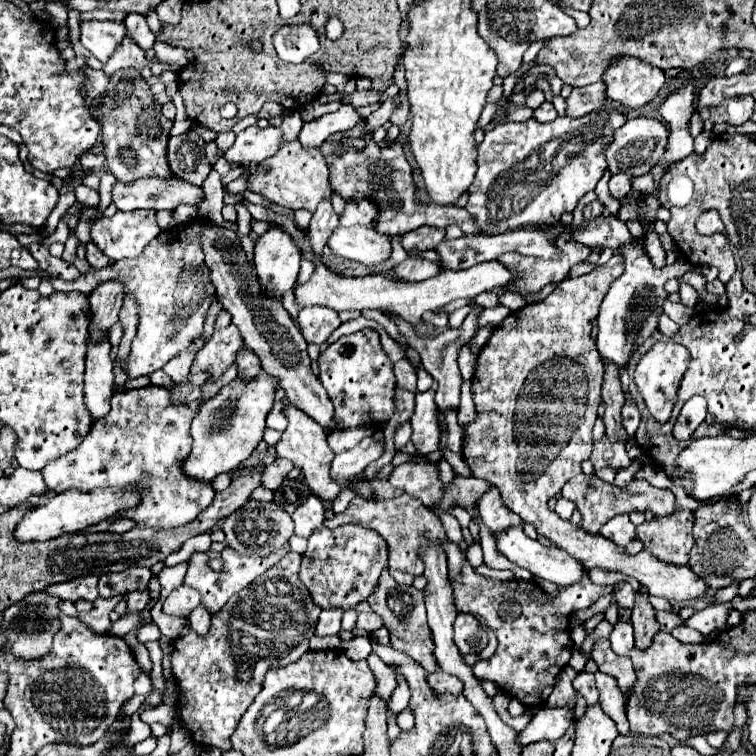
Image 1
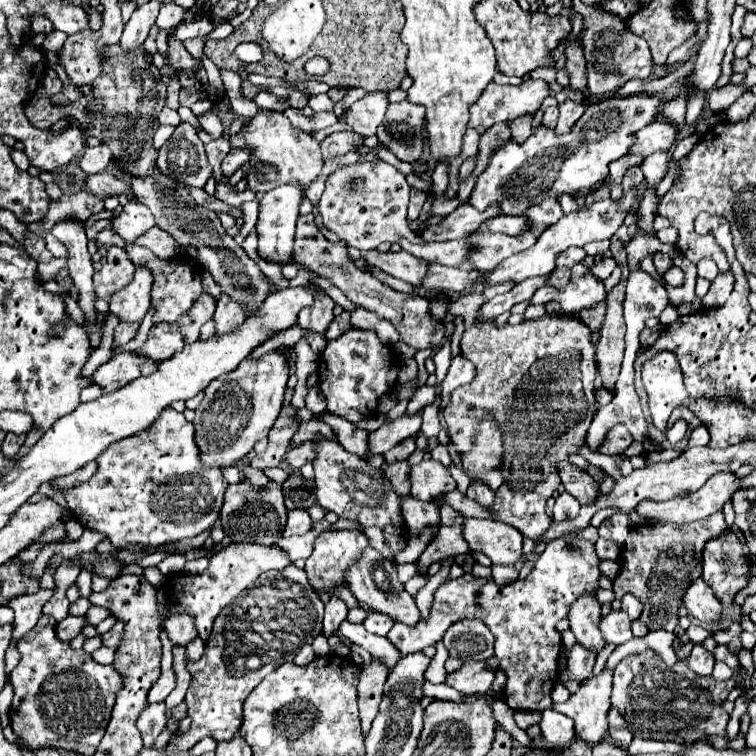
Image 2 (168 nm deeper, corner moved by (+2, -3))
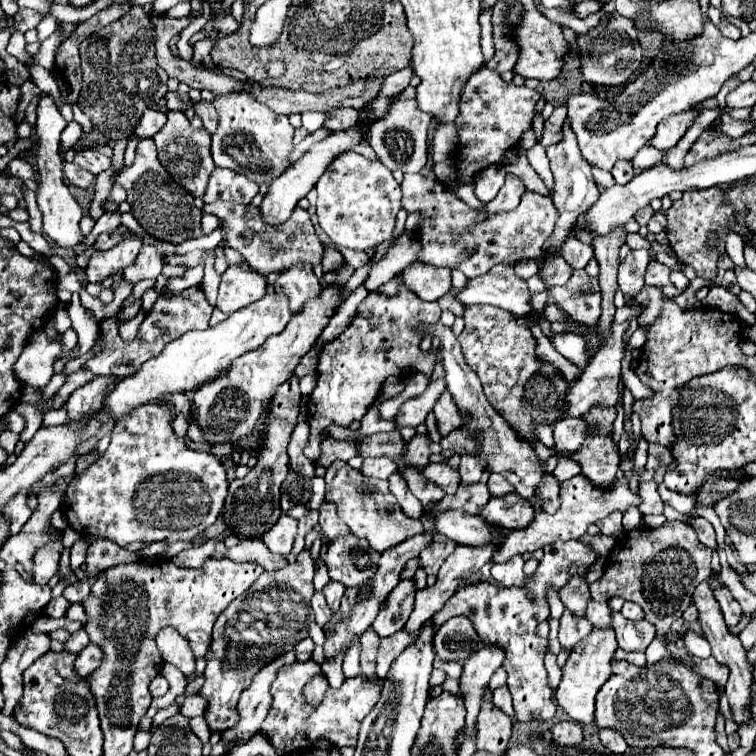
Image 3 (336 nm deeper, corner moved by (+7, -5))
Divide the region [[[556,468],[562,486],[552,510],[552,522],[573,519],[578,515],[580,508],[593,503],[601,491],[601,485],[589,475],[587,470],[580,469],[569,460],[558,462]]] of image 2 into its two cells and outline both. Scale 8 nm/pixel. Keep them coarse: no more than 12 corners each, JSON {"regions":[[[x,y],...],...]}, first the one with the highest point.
{"regions":[[[569,460],[558,462],[561,489],[581,506],[593,503],[601,485]],[[564,489],[555,500],[552,522],[573,519],[581,504]]]}

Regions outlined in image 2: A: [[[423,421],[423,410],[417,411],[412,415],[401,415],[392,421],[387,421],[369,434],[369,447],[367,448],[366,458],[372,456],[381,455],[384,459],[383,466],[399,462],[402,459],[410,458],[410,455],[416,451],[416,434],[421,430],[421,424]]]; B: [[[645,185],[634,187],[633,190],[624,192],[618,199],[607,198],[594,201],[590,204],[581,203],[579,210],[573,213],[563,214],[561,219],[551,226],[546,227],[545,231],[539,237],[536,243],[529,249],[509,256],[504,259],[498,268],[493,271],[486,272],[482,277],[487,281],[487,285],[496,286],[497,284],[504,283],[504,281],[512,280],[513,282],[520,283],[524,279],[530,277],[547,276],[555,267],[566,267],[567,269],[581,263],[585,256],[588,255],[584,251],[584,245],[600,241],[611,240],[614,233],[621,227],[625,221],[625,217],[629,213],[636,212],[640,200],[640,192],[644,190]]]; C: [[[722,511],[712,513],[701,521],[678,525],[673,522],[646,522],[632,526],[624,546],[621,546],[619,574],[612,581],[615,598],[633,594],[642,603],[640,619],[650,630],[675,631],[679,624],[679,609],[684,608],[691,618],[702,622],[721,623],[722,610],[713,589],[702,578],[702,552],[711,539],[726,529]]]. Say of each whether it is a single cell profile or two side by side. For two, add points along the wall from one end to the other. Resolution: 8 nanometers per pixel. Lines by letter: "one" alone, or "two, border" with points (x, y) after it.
A: two, border (415, 436), (408, 436), (389, 448), (381, 456)
B: two, border (583, 248), (571, 246), (562, 251), (555, 258), (556, 265)
C: two, border (701, 578), (697, 578), (686, 589), (681, 597), (682, 605)

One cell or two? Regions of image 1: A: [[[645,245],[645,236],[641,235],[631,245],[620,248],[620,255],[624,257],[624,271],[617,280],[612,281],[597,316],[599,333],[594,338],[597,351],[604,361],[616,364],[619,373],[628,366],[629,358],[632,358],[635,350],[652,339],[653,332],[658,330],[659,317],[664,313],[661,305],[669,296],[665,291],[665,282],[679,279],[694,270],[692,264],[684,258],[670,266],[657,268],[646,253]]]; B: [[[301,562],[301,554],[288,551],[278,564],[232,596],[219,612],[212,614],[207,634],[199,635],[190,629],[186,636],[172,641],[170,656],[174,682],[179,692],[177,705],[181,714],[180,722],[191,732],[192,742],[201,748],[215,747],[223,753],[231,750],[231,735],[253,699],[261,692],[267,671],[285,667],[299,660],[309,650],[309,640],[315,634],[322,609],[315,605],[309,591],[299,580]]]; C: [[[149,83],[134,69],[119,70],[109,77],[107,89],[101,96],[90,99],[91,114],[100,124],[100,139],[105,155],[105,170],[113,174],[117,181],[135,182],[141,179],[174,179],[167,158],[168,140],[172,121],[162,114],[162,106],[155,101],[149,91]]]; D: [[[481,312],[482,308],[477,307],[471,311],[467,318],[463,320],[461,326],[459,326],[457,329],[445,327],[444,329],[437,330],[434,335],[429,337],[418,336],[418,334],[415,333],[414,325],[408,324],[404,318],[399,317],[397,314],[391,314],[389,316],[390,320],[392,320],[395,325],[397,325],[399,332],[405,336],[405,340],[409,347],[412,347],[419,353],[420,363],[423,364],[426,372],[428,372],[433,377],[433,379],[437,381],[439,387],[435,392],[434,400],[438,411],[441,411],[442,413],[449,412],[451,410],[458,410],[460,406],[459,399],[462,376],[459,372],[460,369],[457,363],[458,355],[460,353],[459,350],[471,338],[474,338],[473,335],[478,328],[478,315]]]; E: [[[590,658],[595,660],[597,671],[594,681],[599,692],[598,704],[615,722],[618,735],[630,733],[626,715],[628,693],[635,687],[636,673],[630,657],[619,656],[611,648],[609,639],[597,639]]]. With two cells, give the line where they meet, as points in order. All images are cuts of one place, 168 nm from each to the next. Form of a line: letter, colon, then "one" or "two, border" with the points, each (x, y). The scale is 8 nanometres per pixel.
A: one
B: one
C: one
D: one
E: two, border (597, 669), (614, 679), (626, 704)

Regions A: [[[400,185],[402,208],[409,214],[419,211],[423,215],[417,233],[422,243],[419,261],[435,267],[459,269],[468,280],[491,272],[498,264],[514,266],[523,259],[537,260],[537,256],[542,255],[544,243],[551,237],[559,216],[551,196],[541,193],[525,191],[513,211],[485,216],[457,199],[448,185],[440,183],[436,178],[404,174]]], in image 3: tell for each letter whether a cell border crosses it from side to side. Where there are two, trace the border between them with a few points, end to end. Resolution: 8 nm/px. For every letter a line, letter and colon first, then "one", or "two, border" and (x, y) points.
A: one

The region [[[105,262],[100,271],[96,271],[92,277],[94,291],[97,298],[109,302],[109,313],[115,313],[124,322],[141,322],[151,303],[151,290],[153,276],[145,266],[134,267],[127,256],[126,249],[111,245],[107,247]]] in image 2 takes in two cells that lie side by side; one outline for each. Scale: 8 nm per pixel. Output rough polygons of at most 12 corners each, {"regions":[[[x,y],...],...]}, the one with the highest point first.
{"regions":[[[111,245],[94,272],[97,298],[109,302],[113,292],[133,280],[136,267],[125,248]],[[136,267],[133,280],[112,293],[109,313],[141,322],[153,276]]]}

